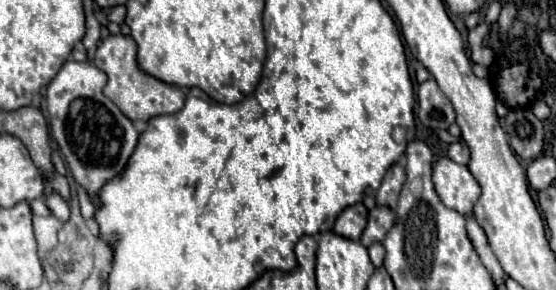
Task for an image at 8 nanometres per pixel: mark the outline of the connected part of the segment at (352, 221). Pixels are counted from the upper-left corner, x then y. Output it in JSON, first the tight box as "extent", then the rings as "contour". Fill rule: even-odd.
{"extent":[333,203,367,241],"contour":[[[357,203],[357,205],[351,205],[347,207],[335,221],[335,227],[333,231],[341,237],[347,237],[347,239],[353,239],[353,241],[359,241],[363,229],[367,225],[367,209],[363,203]]]}

